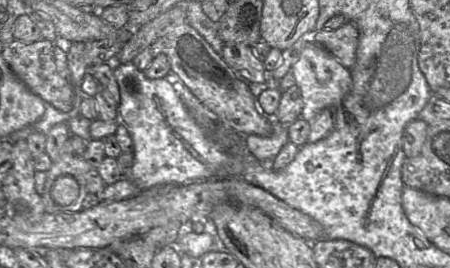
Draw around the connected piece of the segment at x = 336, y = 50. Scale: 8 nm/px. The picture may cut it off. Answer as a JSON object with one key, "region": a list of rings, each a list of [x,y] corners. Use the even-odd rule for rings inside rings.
{"region":[[[347,21],[335,30],[319,30],[312,34],[311,40],[326,49],[347,69],[354,67],[359,32],[352,22]]]}

